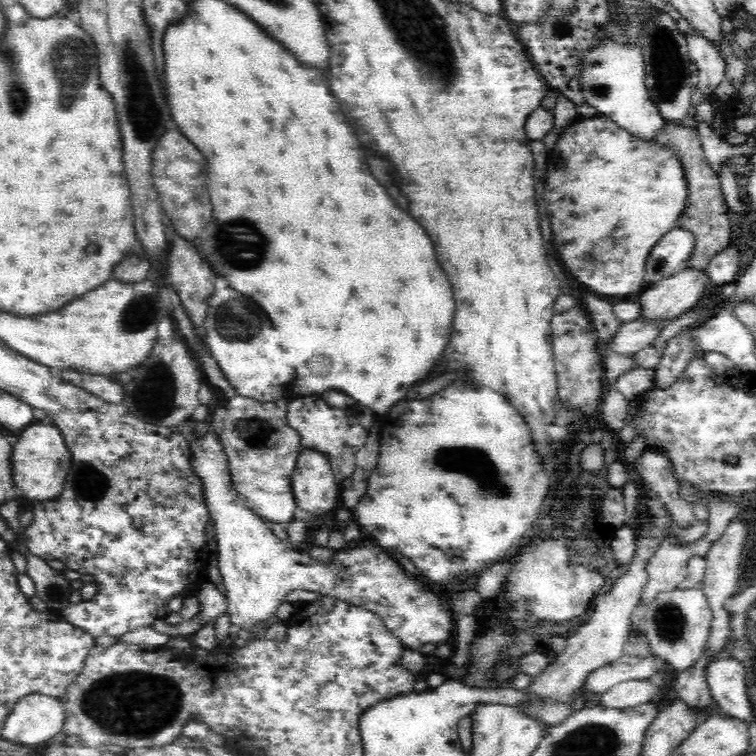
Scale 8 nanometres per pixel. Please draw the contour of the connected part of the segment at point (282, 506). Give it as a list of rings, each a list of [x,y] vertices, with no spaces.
[[[238,394],[223,403],[226,413],[222,425],[218,427],[238,501],[264,521],[283,525],[294,519],[297,505],[293,493],[293,473],[303,450],[300,435],[288,426],[287,404],[288,400],[258,402]]]

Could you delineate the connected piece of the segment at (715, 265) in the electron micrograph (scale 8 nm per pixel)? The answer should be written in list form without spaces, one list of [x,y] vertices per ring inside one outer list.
[[[734,244],[722,249],[709,263],[706,273],[710,281],[718,286],[734,282],[741,273],[740,266],[743,256]]]

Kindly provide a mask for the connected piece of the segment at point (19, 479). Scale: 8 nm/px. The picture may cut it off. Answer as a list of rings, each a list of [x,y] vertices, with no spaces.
[[[36,422],[20,434],[10,454],[13,484],[22,490],[26,502],[54,501],[63,492],[67,474],[71,470],[71,452],[63,441],[62,433],[54,424]]]

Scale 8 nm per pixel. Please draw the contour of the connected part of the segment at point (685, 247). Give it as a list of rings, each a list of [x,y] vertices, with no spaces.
[[[672,228],[651,248],[646,262],[645,279],[652,285],[671,278],[687,268],[695,245],[695,235],[685,228]]]

